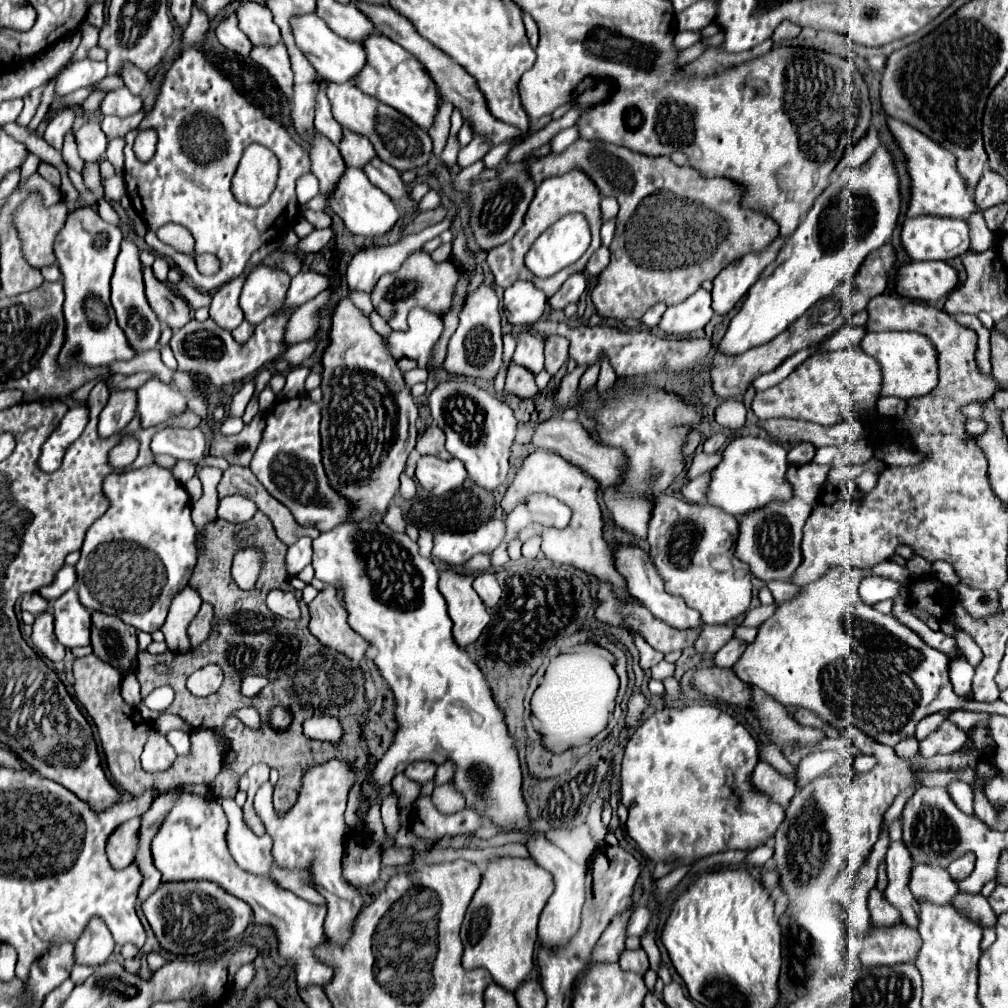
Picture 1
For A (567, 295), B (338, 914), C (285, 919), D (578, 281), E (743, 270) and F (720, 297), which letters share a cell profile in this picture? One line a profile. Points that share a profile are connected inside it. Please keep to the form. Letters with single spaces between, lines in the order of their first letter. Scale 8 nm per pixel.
A D
B
C
E F

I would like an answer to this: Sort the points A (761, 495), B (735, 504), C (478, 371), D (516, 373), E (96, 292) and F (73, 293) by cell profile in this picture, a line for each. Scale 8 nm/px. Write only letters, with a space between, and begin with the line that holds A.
A B
C
D
E F

